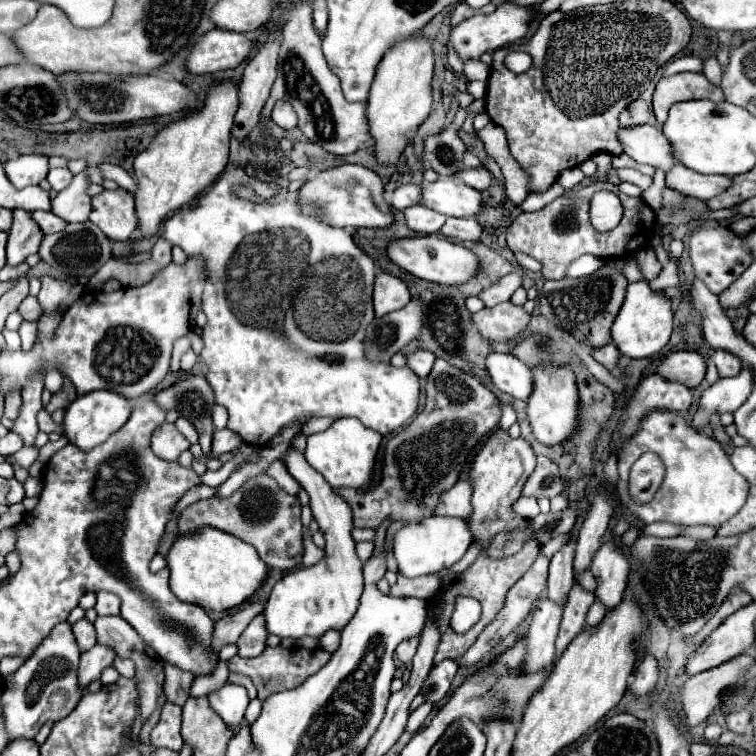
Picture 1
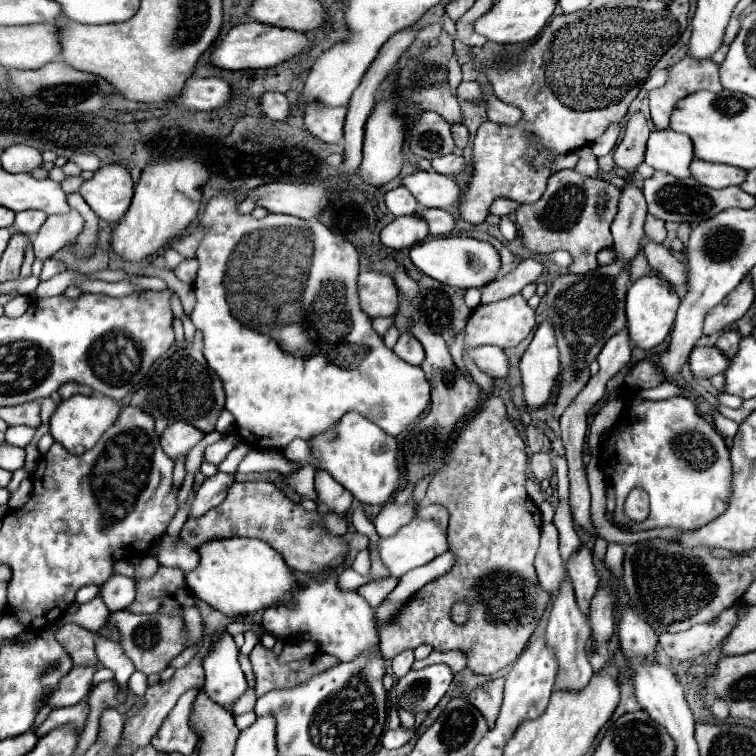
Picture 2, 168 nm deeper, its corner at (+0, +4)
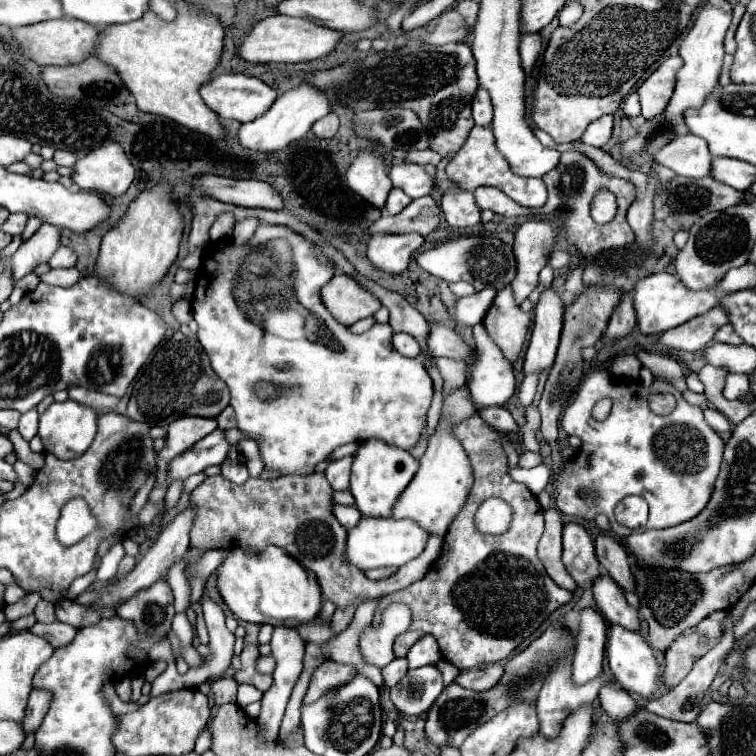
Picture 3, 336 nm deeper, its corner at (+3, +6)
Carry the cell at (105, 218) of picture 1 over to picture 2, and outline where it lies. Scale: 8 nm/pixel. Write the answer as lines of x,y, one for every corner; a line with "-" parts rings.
110,164
96,170
96,174
82,184
80,194
100,220
118,224
130,208
134,182
124,166

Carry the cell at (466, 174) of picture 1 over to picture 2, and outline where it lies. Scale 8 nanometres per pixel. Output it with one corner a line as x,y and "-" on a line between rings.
448,154
448,156
442,156
438,160
432,160
432,166
434,166
436,172
446,174
446,176
458,176
466,170
464,158
456,156
456,154

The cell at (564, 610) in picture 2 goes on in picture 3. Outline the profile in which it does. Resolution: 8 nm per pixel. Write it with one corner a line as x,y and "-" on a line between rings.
559,662
559,666
551,670
551,678
545,680
537,698
539,732
545,738
555,738
565,718
577,708
591,704
597,698
601,686
605,686
607,682
604,677
598,676
585,686
575,686
571,682
569,662

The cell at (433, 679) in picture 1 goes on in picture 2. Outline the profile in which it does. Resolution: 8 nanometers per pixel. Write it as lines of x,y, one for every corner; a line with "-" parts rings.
434,664
424,670
410,670
396,684
396,702
402,708
430,712
452,684
452,670
446,664

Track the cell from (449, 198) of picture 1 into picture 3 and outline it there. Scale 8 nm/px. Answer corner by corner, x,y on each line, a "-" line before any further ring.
391,164
391,168
387,168
387,174
393,186
401,188
411,198
427,196
435,188
435,180
427,176
421,164

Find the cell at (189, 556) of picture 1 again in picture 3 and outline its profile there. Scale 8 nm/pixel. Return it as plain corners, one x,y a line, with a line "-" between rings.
269,546
261,554
233,548
231,556
219,566
219,592
237,620
271,626
299,626
311,622
323,606
321,586
313,572
307,572
285,550

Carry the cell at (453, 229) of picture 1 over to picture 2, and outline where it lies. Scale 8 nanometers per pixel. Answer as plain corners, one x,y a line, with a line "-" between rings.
418,208
416,210
430,226
432,236
444,236
450,234
456,226
456,218
448,210
438,210
438,208

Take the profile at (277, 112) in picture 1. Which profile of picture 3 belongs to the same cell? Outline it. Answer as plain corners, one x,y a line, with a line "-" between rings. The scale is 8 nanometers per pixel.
221,74
217,78
211,78
211,82
207,82
201,88
201,98
205,100
207,106
211,106
221,118
229,118
237,122
251,122
259,114
265,114
275,102
275,96
277,94
271,86
267,86
259,78
245,76
245,74

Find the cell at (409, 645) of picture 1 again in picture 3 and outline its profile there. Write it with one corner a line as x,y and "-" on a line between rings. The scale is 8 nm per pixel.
397,658
395,662
387,664
387,666
381,670
383,682
391,688
391,686
395,686
395,684
403,678
405,672
407,672
407,658

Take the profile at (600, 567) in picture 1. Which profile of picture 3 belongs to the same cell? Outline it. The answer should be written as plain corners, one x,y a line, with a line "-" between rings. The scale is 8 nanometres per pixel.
597,610
581,612
581,628
577,634
577,650
571,662
571,674
575,684
585,684
597,678
603,670
607,624

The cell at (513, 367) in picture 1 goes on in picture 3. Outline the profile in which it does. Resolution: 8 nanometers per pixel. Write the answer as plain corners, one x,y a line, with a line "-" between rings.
431,324
427,334
427,348
433,356
447,356
455,360
467,360
471,358
471,348
461,340
461,336
447,326

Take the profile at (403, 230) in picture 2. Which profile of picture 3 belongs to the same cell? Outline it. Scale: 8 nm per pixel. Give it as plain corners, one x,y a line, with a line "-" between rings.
375,234
367,242
367,258
387,274
403,274
423,242
419,234

